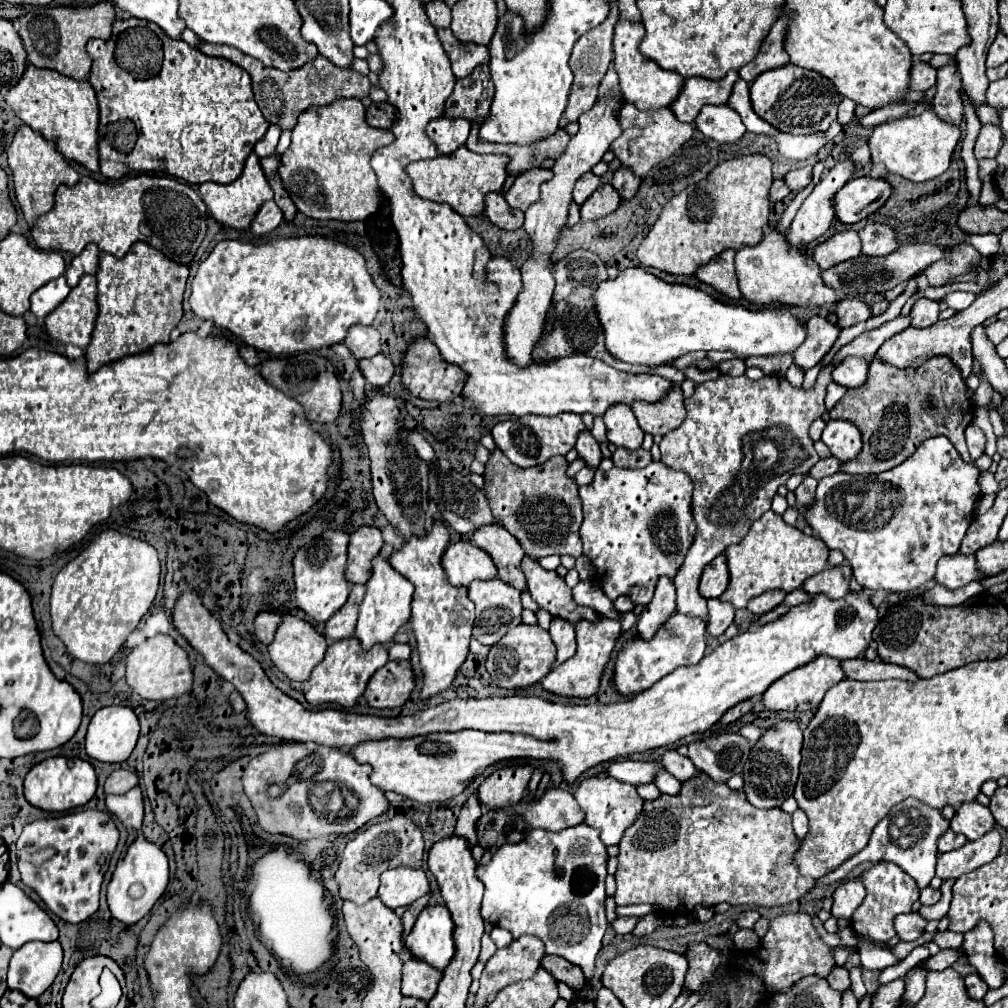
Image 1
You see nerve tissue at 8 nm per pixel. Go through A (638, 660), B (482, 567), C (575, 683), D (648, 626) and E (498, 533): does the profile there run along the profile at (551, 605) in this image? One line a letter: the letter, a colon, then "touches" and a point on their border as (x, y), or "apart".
A: apart
B: apart
C: touches (588, 620)
D: apart
E: touches (524, 573)

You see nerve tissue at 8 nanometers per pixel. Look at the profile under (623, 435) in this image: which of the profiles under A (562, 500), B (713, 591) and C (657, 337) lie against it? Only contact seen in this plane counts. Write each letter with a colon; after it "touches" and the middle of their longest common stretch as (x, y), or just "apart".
A: apart
B: apart
C: apart

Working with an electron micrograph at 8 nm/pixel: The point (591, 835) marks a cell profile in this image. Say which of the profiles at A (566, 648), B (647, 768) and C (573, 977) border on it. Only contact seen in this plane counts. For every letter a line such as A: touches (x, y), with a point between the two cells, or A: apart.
A: apart
B: apart
C: touches (571, 963)

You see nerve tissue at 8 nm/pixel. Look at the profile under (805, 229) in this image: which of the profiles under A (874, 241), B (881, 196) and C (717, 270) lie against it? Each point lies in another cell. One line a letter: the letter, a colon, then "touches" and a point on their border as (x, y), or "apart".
A: apart
B: touches (835, 194)
C: apart

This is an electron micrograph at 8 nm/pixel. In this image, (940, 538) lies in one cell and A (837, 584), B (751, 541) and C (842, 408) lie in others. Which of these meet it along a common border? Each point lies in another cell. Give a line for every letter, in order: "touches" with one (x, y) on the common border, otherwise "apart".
A: touches (850, 566)
B: touches (822, 540)
C: touches (911, 455)

